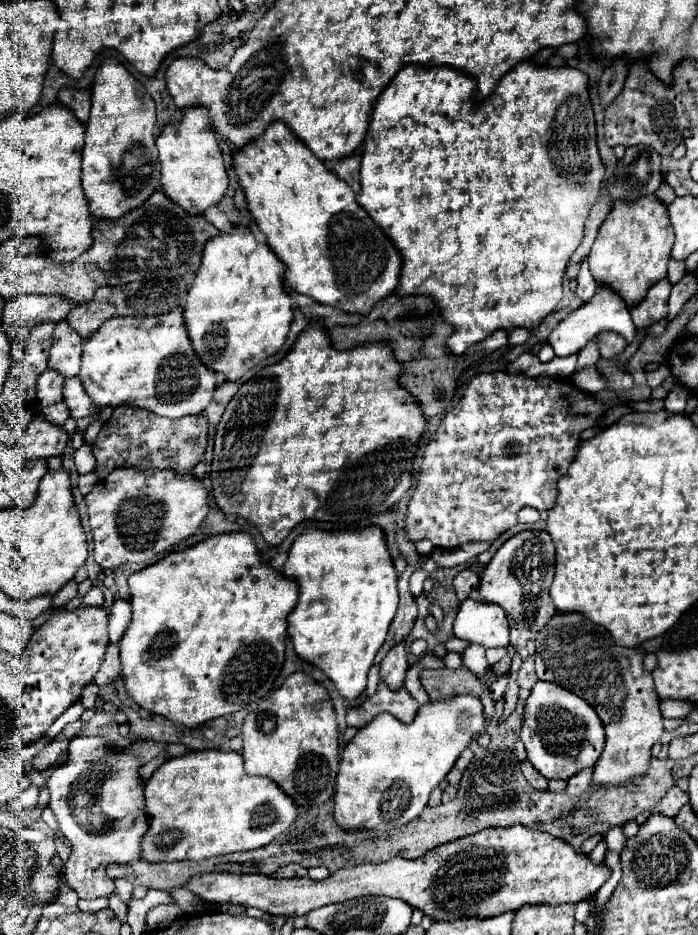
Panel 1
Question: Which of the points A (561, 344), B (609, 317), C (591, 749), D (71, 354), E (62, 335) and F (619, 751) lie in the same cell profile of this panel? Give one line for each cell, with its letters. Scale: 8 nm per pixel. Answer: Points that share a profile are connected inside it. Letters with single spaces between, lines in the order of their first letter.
A B
C
D E
F

